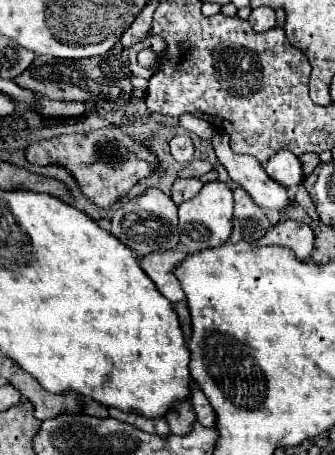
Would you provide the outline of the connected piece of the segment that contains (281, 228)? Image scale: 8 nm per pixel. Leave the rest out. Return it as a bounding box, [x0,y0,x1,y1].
[258,219,316,261]

